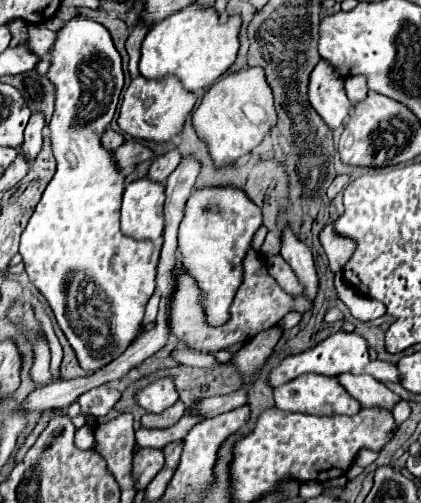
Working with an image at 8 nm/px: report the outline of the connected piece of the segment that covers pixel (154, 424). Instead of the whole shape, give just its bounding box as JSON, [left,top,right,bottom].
[140,400,186,428]

